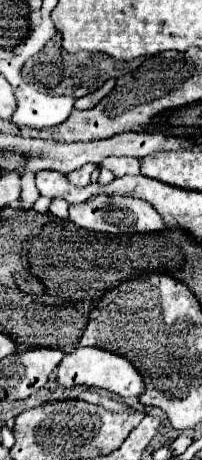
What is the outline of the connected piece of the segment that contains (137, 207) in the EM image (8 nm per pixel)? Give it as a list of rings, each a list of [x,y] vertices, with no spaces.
[[[96,196],[82,204],[70,206],[70,220],[86,230],[108,232],[108,234],[138,234],[138,232],[160,232],[166,228],[162,216],[146,202],[138,198],[122,196]]]

